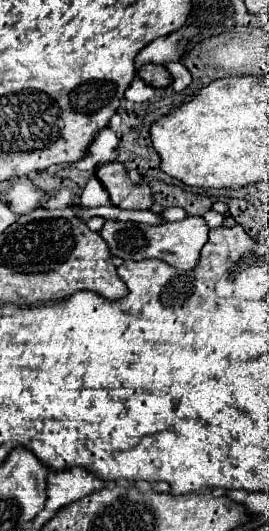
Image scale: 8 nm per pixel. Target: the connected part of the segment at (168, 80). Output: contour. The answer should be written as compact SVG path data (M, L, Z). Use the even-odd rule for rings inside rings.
M146 64L146 66L142 66L138 70L138 76L146 84L150 84L154 88L166 88L166 86L172 84L172 76L170 76L168 68L166 66L160 66L160 64Z

